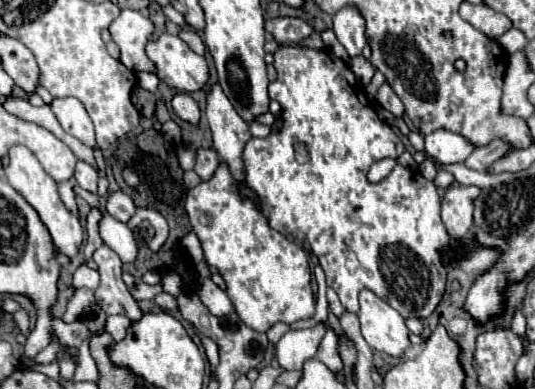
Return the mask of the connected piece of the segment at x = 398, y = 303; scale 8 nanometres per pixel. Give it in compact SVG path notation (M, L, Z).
M276 17L276 19L268 19L266 21L266 31L270 31L276 39L276 43L280 45L278 51L274 53L274 67L276 67L276 81L268 85L268 95L270 99L276 99L282 107L280 111L280 119L282 119L282 127L278 133L270 133L268 137L264 139L250 139L242 151L242 161L244 161L244 173L246 173L246 185L256 191L256 195L260 197L262 205L264 205L264 215L268 217L268 223L272 229L276 229L278 233L282 235L292 235L294 239L302 239L310 245L312 253L318 257L320 261L320 267L324 269L326 273L326 283L328 287L332 287L338 297L340 297L340 303L344 305L344 309L356 313L358 311L358 293L362 289L370 289L374 291L380 299L388 301L388 305L392 305L404 319L408 317L428 317L436 305L440 303L442 299L442 293L444 293L444 287L446 287L446 269L440 261L440 247L448 245L450 241L450 235L440 219L440 195L438 195L438 189L432 181L426 181L420 173L414 173L402 165L396 165L392 169L392 173L382 179L380 183L370 183L368 181L368 169L372 163L380 161L380 159L386 159L386 157L392 157L396 159L402 151L404 151L404 145L398 137L398 133L394 131L392 125L388 125L386 121L382 121L376 111L370 107L368 103L368 97L360 85L360 81L356 79L356 75L350 71L350 67L338 59L332 51L328 49L310 49L310 47L302 47L300 43L304 39L308 39L312 33L314 33L314 27L306 21L306 19L300 19L300 17Z

